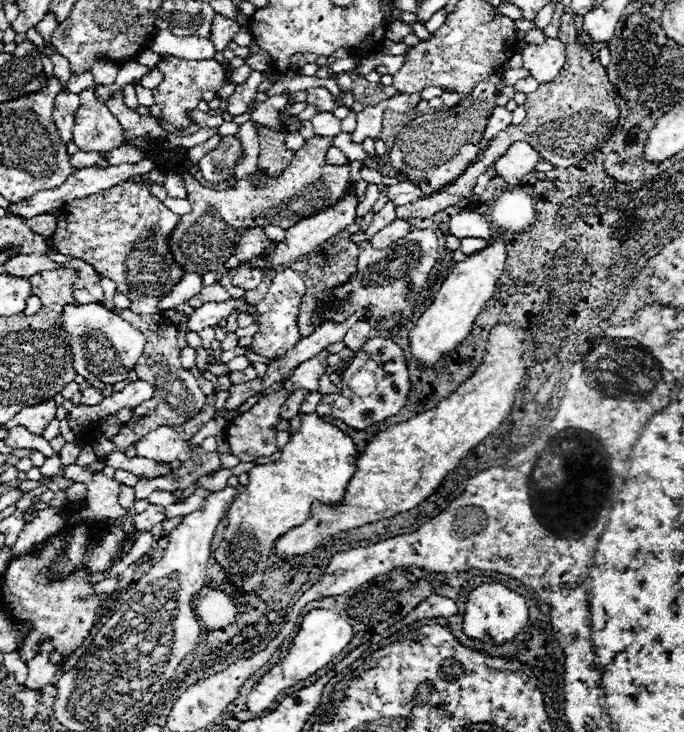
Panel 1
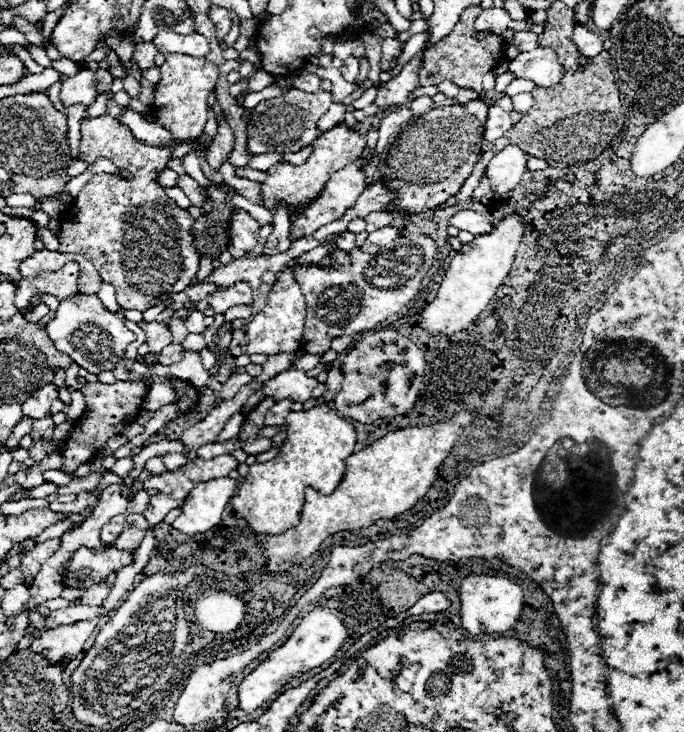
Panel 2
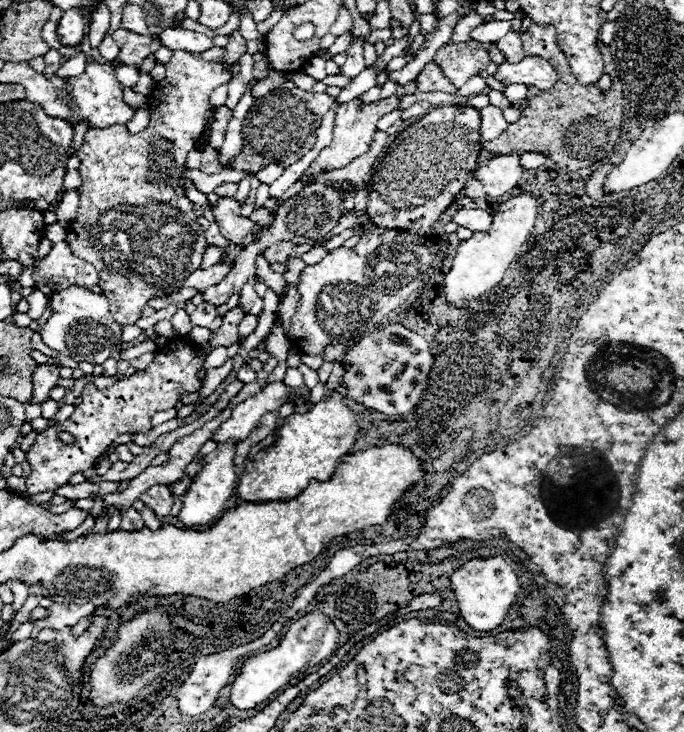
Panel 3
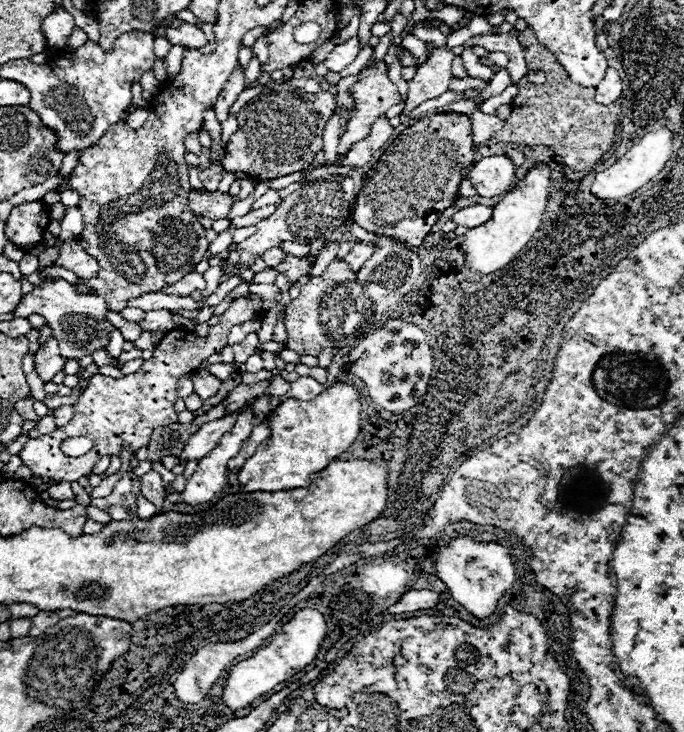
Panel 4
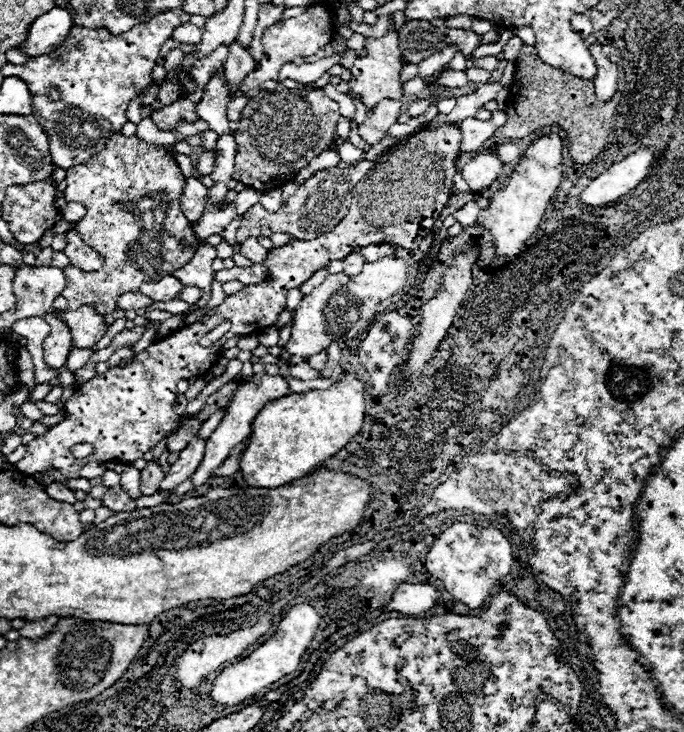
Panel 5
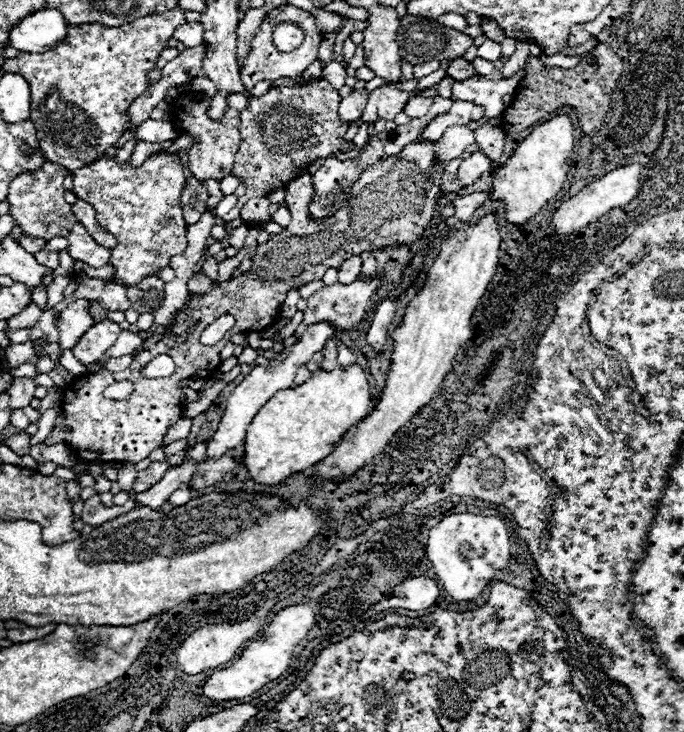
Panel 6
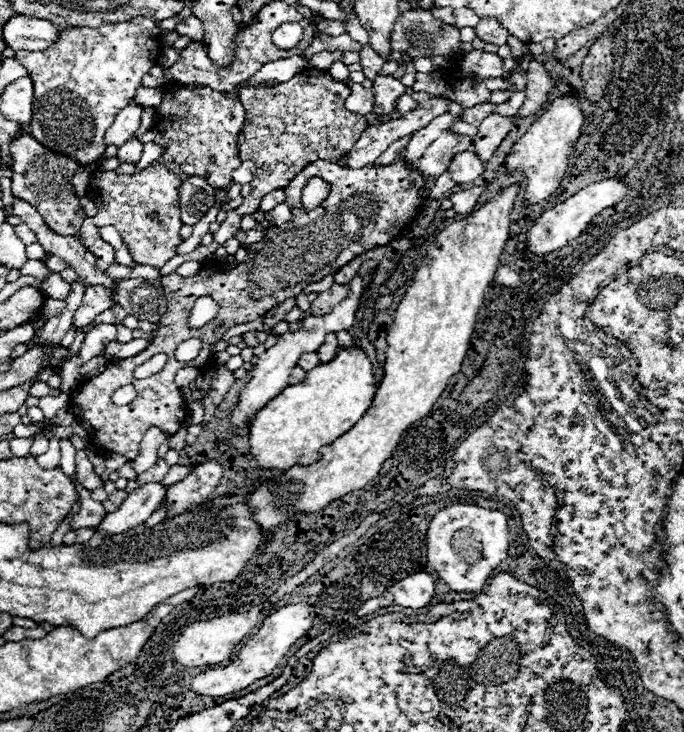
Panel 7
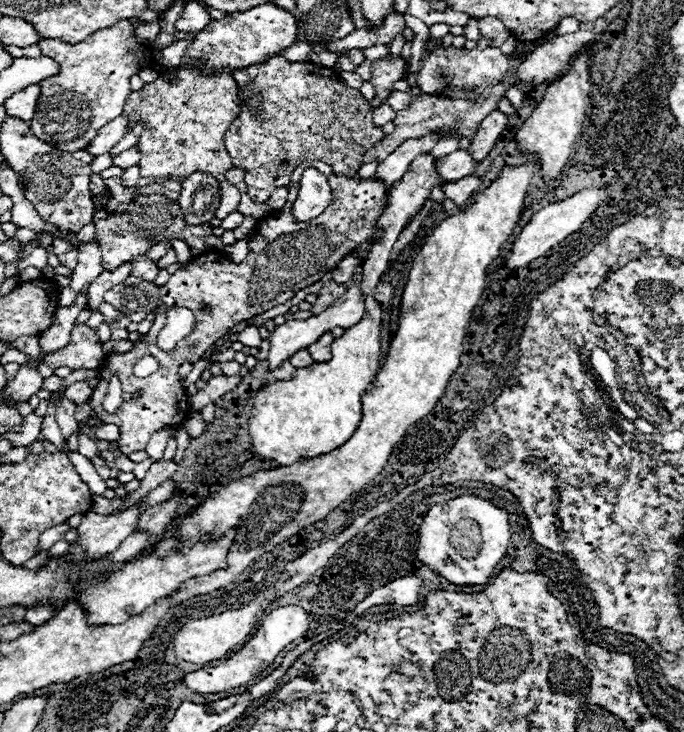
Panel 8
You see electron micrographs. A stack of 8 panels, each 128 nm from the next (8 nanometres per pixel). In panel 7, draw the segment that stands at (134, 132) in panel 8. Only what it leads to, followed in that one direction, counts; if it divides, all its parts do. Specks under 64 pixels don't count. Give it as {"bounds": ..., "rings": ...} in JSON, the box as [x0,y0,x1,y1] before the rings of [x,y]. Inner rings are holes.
{"bounds":[133,107,155,137],"rings":[[[146,107],[141,114],[141,124],[133,137],[139,137],[145,133],[151,126],[153,126],[155,120],[155,112],[152,107]]]}

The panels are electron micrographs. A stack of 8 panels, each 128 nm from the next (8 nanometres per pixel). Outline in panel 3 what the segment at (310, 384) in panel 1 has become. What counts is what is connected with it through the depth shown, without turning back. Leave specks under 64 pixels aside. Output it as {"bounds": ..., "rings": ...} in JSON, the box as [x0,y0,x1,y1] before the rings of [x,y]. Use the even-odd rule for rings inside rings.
{"bounds":[212,382,298,442],"rings":[[[284,382],[264,386],[258,394],[246,398],[232,410],[232,416],[226,422],[222,422],[222,426],[214,432],[212,440],[216,442],[226,442],[228,438],[236,438],[238,442],[244,440],[260,424],[262,414],[276,412],[282,404],[292,402],[290,392],[298,390],[288,388]]]}

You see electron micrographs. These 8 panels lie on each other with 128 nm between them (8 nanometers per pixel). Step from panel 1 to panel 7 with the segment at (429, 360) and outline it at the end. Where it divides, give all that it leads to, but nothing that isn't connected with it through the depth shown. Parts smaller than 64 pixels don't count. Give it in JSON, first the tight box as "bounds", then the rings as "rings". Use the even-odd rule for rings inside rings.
{"bounds":[506,94,584,204],"rings":[[[566,94],[556,98],[546,112],[528,128],[528,132],[516,140],[510,154],[506,156],[508,172],[522,170],[528,178],[526,182],[526,202],[536,204],[546,200],[554,190],[560,186],[560,180],[568,168],[568,158],[572,154],[572,148],[582,132],[584,124],[584,112],[580,108],[580,102],[574,94]]]}

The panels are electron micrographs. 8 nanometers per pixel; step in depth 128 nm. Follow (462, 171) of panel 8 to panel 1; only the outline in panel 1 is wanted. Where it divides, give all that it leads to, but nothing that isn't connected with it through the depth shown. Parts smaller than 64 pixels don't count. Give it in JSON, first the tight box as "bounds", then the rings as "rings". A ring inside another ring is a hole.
{"bounds":[494,142,540,186],"rings":[[[514,142],[496,162],[494,170],[508,186],[516,186],[524,174],[530,174],[540,160],[538,152],[528,142]]]}

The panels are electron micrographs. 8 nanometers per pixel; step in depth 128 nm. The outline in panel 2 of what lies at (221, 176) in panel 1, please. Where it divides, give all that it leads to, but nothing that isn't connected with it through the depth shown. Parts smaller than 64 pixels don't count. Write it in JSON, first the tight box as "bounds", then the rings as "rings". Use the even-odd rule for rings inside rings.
{"bounds":[206,118,234,168],"rings":[[[220,118],[220,124],[218,124],[218,130],[216,130],[216,136],[212,140],[212,144],[208,146],[206,150],[206,160],[212,168],[218,168],[226,158],[228,154],[232,152],[232,144],[234,144],[234,134],[232,134],[232,128],[230,124]]]}

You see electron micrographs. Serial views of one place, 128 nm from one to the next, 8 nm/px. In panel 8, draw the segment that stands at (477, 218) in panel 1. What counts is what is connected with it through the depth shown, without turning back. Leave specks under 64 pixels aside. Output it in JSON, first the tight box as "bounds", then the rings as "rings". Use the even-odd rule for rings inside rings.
{"bounds":[442,174,482,206],"rings":[[[470,174],[470,176],[460,178],[460,180],[456,180],[456,182],[446,182],[446,184],[442,186],[446,198],[454,200],[458,206],[462,206],[464,202],[468,202],[468,198],[470,198],[476,190],[480,190],[480,188],[482,188],[482,182],[480,182],[480,178],[478,178],[476,174]]]}

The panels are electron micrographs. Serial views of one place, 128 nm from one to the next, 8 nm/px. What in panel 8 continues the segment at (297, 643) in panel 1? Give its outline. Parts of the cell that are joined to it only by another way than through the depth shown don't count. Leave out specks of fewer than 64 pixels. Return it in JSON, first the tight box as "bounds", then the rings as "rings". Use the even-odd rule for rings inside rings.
{"bounds":[184,606,308,694],"rings":[[[284,606],[284,608],[276,608],[270,614],[264,616],[258,632],[244,644],[244,648],[240,648],[232,658],[228,658],[224,664],[214,666],[214,668],[202,668],[196,672],[188,672],[184,676],[184,684],[198,694],[218,694],[218,692],[226,692],[230,688],[238,688],[244,682],[252,680],[264,664],[272,664],[274,658],[296,638],[300,638],[304,632],[308,630],[308,614],[300,608],[300,606]]]}

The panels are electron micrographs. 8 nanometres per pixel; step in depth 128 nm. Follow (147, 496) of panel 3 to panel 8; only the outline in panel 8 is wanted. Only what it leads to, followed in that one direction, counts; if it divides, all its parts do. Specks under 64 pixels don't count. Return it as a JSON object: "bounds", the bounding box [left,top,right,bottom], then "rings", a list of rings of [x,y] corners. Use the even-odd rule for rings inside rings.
{"bounds":[122,460,178,510],"rings":[[[162,460],[162,462],[152,464],[150,470],[148,470],[148,474],[144,476],[140,488],[134,490],[134,492],[130,492],[130,496],[128,496],[126,504],[122,506],[122,510],[128,510],[130,506],[134,506],[134,502],[140,502],[148,492],[152,492],[154,488],[158,488],[160,484],[164,484],[166,480],[170,480],[176,474],[176,470],[178,470],[178,464],[172,462],[172,460]]]}

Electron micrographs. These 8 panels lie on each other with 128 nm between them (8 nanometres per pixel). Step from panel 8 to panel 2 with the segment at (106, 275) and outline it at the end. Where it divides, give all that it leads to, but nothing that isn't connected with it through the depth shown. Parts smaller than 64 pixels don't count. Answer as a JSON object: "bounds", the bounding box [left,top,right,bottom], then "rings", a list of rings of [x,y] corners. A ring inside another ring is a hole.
{"bounds":[22,382,58,420],"rings":[[[50,382],[46,386],[42,386],[42,390],[36,390],[24,404],[22,404],[22,412],[24,416],[30,416],[34,420],[40,420],[44,418],[48,412],[50,412],[50,406],[52,406],[52,400],[58,398],[58,390],[56,390],[56,384]]]}

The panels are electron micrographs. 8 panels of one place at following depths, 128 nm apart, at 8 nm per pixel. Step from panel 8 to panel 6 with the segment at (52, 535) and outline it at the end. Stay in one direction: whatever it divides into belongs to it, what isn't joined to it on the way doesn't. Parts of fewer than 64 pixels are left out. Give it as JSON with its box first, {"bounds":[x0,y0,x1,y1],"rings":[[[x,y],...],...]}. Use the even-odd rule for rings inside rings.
{"bounds":[82,495,136,526],"rings":[[[94,495],[90,499],[84,501],[84,508],[82,508],[82,522],[90,524],[90,526],[98,526],[104,524],[108,520],[114,520],[130,510],[136,508],[136,500],[134,496],[124,504],[124,506],[106,507],[100,501],[99,495]]]}

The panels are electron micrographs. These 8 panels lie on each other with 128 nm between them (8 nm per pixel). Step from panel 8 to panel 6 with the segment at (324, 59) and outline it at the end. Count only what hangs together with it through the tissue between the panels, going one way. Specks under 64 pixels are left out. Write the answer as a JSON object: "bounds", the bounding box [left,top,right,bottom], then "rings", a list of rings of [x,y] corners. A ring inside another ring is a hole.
{"bounds":[322,62,370,122],"rings":[[[330,62],[322,68],[322,76],[324,80],[328,80],[334,88],[342,88],[344,86],[344,80],[346,80],[346,66],[340,64],[340,62]],[[352,90],[352,94],[346,96],[340,102],[340,116],[342,116],[342,120],[356,122],[362,116],[368,98],[370,98],[370,94],[366,90]]]}

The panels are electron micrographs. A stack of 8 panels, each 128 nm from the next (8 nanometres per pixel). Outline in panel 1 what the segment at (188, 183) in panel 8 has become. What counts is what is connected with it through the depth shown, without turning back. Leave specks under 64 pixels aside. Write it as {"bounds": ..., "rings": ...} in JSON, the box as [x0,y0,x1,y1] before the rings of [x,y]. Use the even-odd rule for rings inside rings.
{"bounds":[234,226,270,262],"rings":[[[258,226],[256,228],[246,228],[246,232],[242,234],[242,238],[240,238],[240,242],[238,242],[236,250],[234,250],[234,256],[238,260],[242,260],[242,262],[252,260],[252,258],[260,256],[262,250],[268,244],[270,244],[270,240],[266,238],[266,234],[264,234],[262,228],[258,228]]]}

